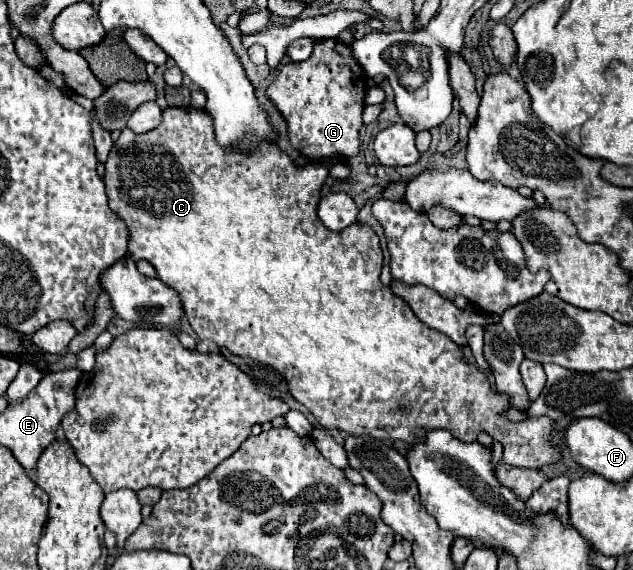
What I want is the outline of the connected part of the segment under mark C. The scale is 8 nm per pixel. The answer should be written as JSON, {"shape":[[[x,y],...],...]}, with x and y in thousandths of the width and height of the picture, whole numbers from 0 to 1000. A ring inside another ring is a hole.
{"shape":[[[262,189],[256,218],[246,228],[215,235],[205,225],[196,225],[190,242],[180,249],[174,274],[167,281],[167,337],[171,337],[171,358],[174,368],[180,368],[202,396],[205,404],[205,432],[202,449],[209,456],[234,456],[246,477],[250,488],[272,502],[278,512],[284,512],[288,537],[294,547],[294,558],[316,596],[335,596],[348,611],[363,614],[373,625],[389,625],[401,635],[420,639],[436,646],[461,688],[461,695],[477,705],[496,733],[515,751],[515,754],[543,754],[550,761],[562,765],[585,765],[585,768],[629,768],[638,775],[654,775],[657,768],[667,768],[676,754],[686,751],[705,751],[727,772],[752,772],[758,758],[771,758],[780,772],[790,772],[796,779],[796,811],[821,821],[856,821],[859,814],[882,811],[885,789],[872,775],[872,737],[869,733],[831,733],[828,740],[806,740],[796,730],[790,730],[796,719],[806,716],[806,705],[796,691],[787,691],[774,684],[774,674],[768,667],[768,656],[761,656],[749,639],[733,635],[733,621],[727,611],[698,582],[689,582],[676,575],[670,565],[660,561],[660,554],[651,547],[651,540],[629,523],[619,509],[613,509],[600,495],[600,474],[603,474],[603,439],[600,421],[594,407],[578,393],[556,393],[550,404],[524,407],[518,404],[506,382],[502,382],[502,358],[506,358],[506,333],[512,326],[512,316],[518,312],[518,298],[502,288],[487,291],[468,291],[461,277],[445,267],[439,256],[436,263],[423,263],[411,284],[395,284],[385,291],[385,284],[373,284],[373,277],[360,277],[360,270],[348,270],[348,256],[341,256],[341,246],[335,242],[335,211],[322,193],[303,193],[297,189]]]}

